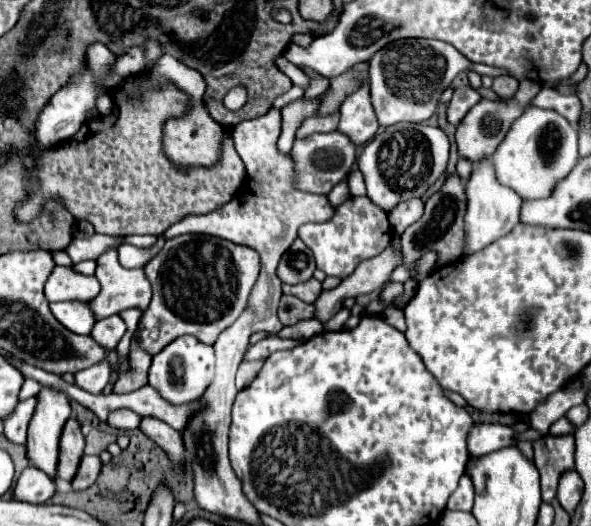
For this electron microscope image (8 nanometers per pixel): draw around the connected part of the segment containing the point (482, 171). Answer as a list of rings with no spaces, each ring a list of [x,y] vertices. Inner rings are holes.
[[[483,160],[481,164],[475,164],[475,170],[465,186],[467,192],[467,212],[465,212],[465,246],[463,254],[475,254],[475,250],[483,250],[487,244],[499,240],[501,236],[509,234],[515,224],[519,224],[519,210],[521,210],[521,198],[511,190],[501,186],[495,180],[493,166],[489,160]]]

